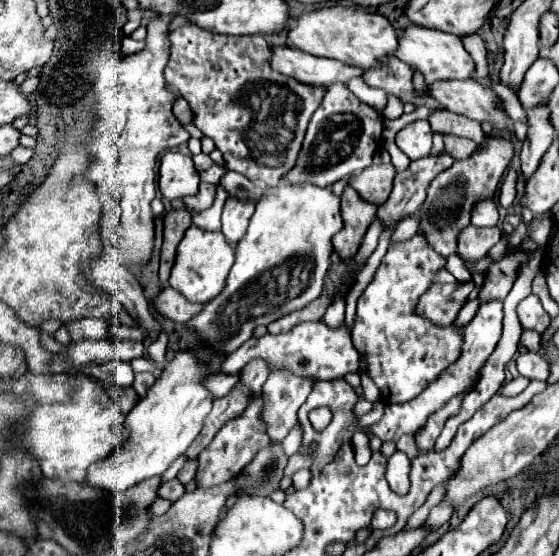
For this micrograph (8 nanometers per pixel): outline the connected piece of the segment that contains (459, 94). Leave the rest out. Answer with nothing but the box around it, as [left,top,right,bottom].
[427,79,507,131]

